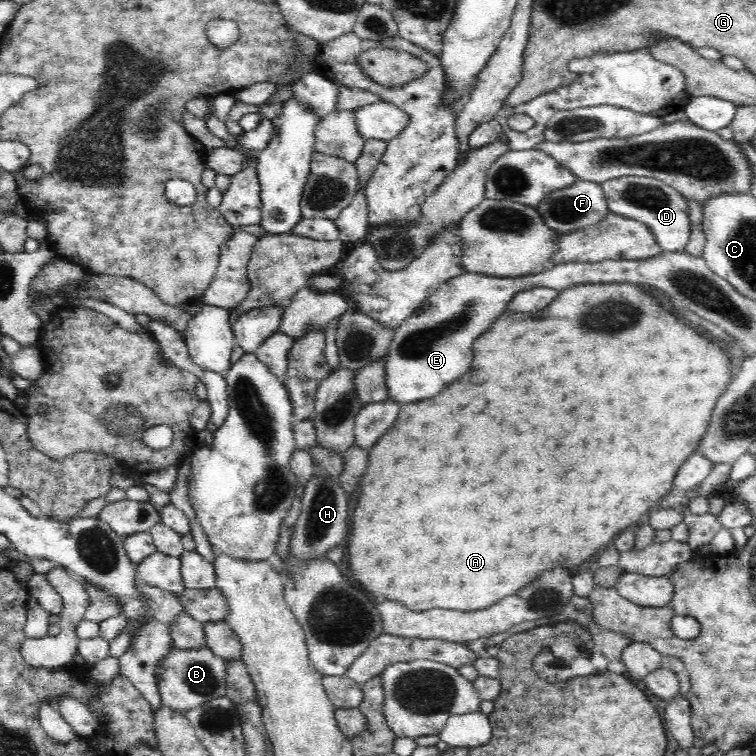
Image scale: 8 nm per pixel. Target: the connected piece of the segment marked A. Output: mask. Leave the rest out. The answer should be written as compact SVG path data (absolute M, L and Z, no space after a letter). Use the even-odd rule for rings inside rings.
M613 282L613 283L582 283L575 284L559 291L559 295L550 303L548 308L534 311L530 316L528 313L518 311L504 311L486 334L478 337L478 342L474 343L474 364L470 368L470 372L466 372L462 378L458 378L456 382L452 382L450 386L446 386L442 390L442 394L438 394L436 398L430 398L426 402L414 402L414 406L402 405L400 408L400 416L398 422L392 426L392 430L386 434L386 438L382 438L382 442L378 442L378 446L374 446L370 450L370 464L368 470L362 478L362 484L370 484L370 486L362 486L362 494L359 495L358 505L354 510L352 524L352 538L350 538L350 548L348 548L348 556L350 556L350 566L352 566L352 574L354 578L358 578L368 590L372 590L372 594L382 594L390 600L400 600L412 610L426 610L426 608L445 607L450 610L482 610L486 606L499 602L506 595L512 594L520 590L524 584L532 582L542 570L546 568L554 568L554 566L572 566L572 564L588 564L588 559L594 556L600 548L605 548L612 543L615 538L626 528L635 528L641 523L648 513L656 509L657 502L660 502L664 496L674 490L674 478L678 474L678 470L682 468L682 464L696 452L696 448L700 446L700 442L704 440L706 432L710 428L712 422L712 414L718 400L727 392L728 386L732 384L735 371L737 368L730 358L730 354L726 350L722 350L722 346L718 346L714 340L708 340L708 336L700 334L696 328L688 326L686 322L682 322L680 318L676 318L672 312L668 312L654 296L650 290L642 288L642 284L633 282Z

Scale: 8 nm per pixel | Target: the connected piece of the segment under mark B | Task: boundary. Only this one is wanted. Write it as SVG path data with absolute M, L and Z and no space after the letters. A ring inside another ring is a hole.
M207 645L192 650L171 647L156 664L155 678L162 702L184 714L189 708L198 706L211 698L226 695L228 690L227 662L214 654Z

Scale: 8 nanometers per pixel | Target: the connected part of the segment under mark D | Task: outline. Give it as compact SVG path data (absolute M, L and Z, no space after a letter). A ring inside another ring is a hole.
M621 176L599 184L610 213L635 220L646 225L654 235L662 251L667 253L685 252L690 236L690 221L687 213L686 198L672 186L660 180L641 176Z

